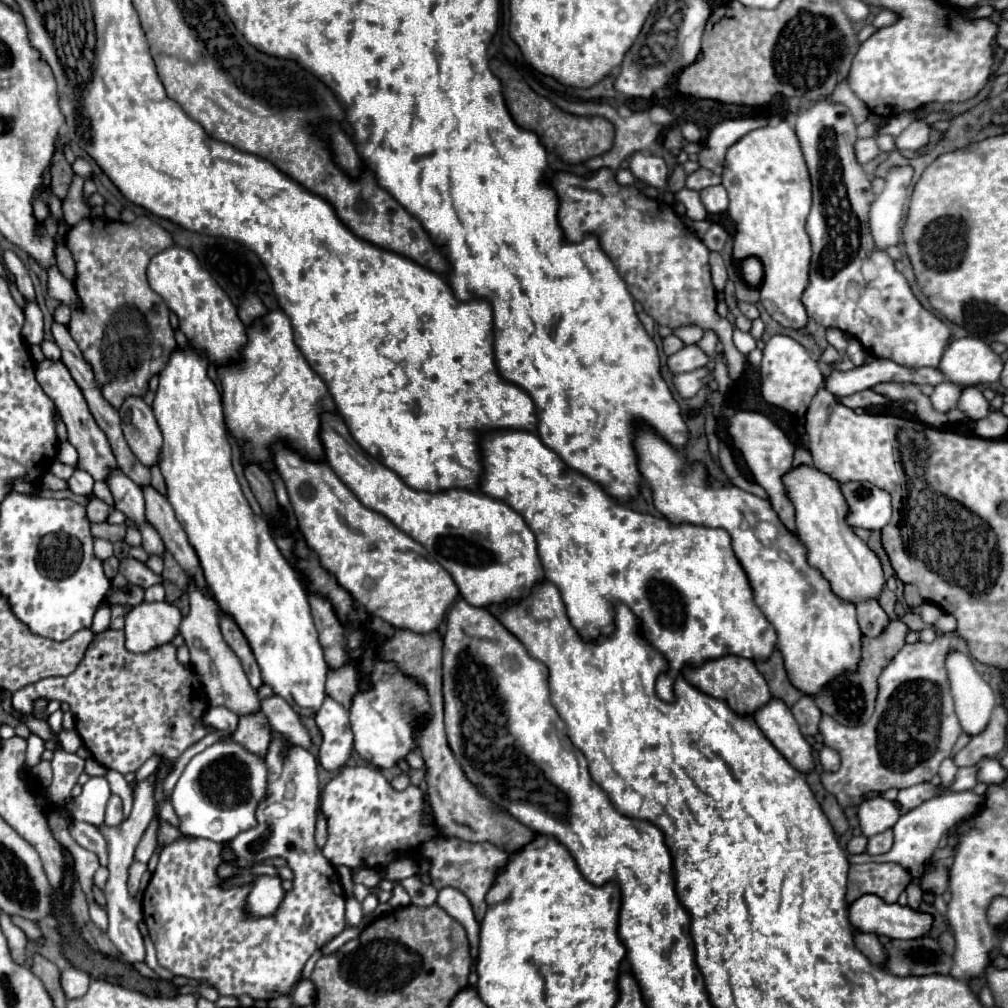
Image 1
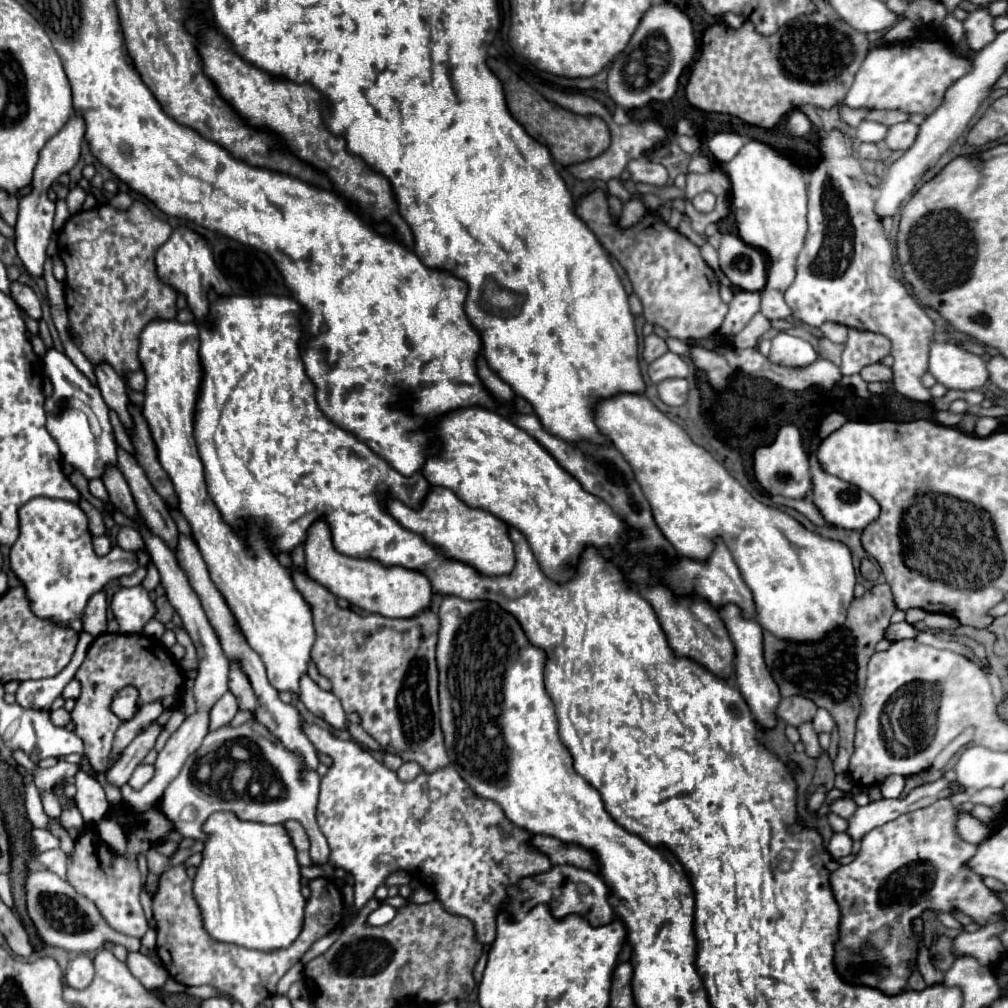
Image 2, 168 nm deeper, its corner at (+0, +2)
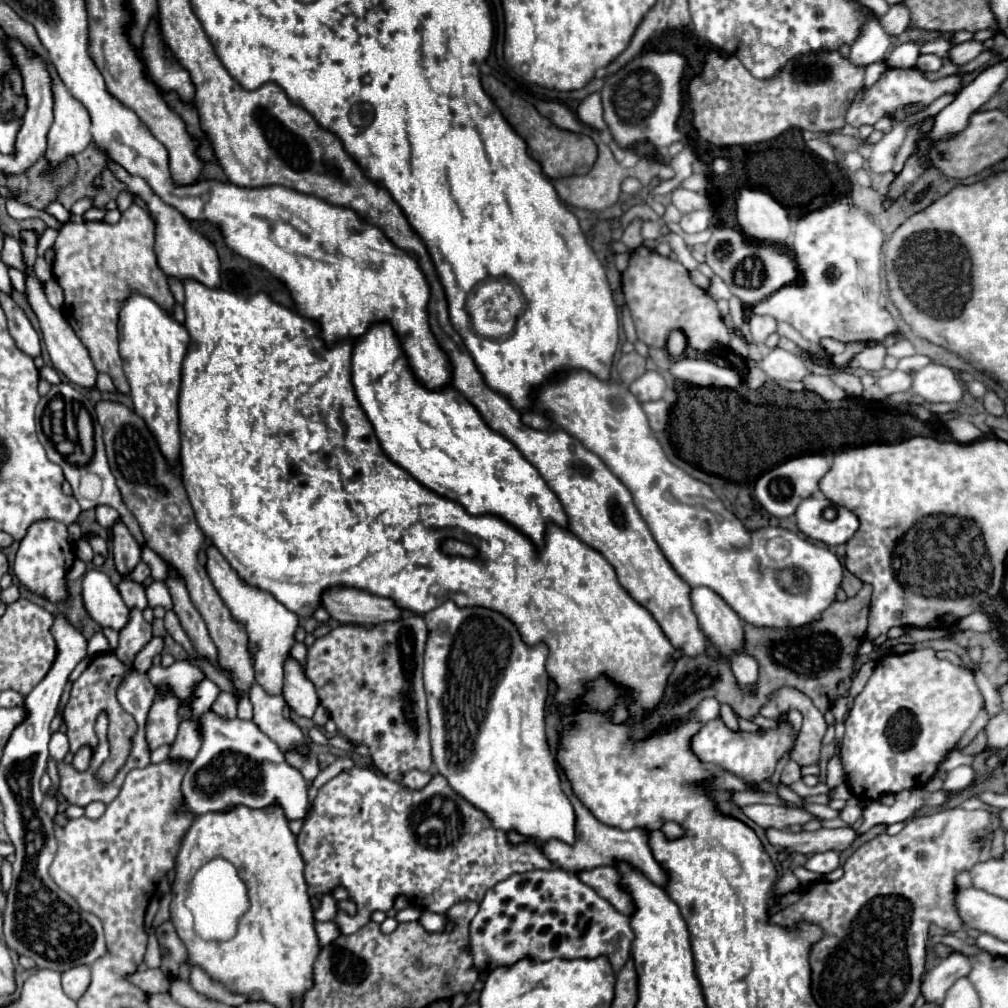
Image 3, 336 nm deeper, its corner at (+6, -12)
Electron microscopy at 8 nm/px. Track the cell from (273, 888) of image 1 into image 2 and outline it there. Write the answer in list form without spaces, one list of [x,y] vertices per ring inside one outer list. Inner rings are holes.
[[[215,812],[203,824],[207,834],[201,864],[193,878],[193,898],[199,906],[203,928],[217,942],[237,944],[261,952],[275,952],[291,946],[303,930],[305,898],[301,894],[301,872],[291,836],[283,824],[261,824],[239,820],[233,812]]]

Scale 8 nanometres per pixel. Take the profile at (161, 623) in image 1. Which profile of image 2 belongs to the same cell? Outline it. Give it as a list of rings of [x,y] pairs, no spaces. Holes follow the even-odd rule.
[[[143,586],[119,588],[113,594],[109,606],[123,634],[139,634],[143,626],[155,616],[155,604]]]

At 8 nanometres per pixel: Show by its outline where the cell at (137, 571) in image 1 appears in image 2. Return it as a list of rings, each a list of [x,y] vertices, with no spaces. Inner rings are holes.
[[[33,498],[19,510],[21,520],[21,534],[17,542],[11,546],[9,564],[11,570],[17,574],[17,578],[25,584],[31,610],[39,618],[49,618],[55,624],[71,626],[73,630],[81,632],[81,614],[91,594],[99,592],[109,580],[133,574],[137,570],[137,554],[127,552],[119,546],[115,546],[107,556],[97,556],[91,546],[91,534],[87,530],[87,516],[85,512],[67,500],[53,500],[53,498]]]

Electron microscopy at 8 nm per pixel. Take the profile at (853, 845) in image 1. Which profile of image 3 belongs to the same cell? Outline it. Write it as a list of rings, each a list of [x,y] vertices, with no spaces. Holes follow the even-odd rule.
[[[837,852],[813,854],[813,856],[807,860],[807,864],[805,864],[807,870],[813,870],[813,872],[817,872],[817,874],[829,874],[829,872],[833,872],[837,866],[839,866],[839,854],[837,854]]]

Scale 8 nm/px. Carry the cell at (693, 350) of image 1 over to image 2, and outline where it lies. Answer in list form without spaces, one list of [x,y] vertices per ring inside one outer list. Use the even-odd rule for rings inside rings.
[[[673,352],[659,356],[647,368],[647,374],[655,384],[659,384],[661,380],[667,380],[667,378],[685,378],[687,372],[689,372],[689,366],[687,366],[685,358],[679,354],[673,354]]]

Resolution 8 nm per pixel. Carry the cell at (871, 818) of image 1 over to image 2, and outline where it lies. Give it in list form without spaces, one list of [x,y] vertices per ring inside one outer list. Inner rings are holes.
[[[837,798],[837,800],[833,800],[833,802],[829,804],[829,810],[831,810],[833,814],[839,814],[841,818],[849,818],[849,816],[853,816],[853,812],[857,810],[857,804],[855,804],[853,800],[849,800],[849,798]]]

